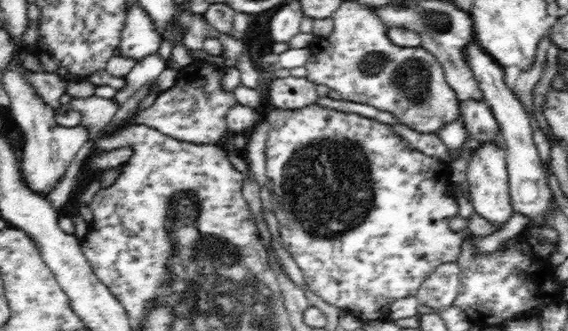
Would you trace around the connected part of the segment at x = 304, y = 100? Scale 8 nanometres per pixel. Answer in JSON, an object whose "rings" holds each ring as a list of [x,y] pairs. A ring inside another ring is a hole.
{"rings":[[[288,76],[269,83],[266,104],[281,109],[296,110],[310,106],[319,100],[316,84],[306,77]]]}

